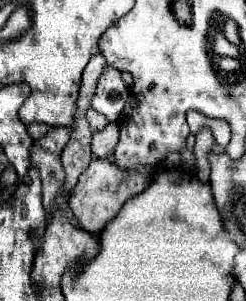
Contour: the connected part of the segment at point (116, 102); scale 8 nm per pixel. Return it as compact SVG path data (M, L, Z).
M105 67L93 95L93 109L105 115L111 123L115 123L119 113L123 111L127 93L129 89L119 77L119 71L115 67Z

